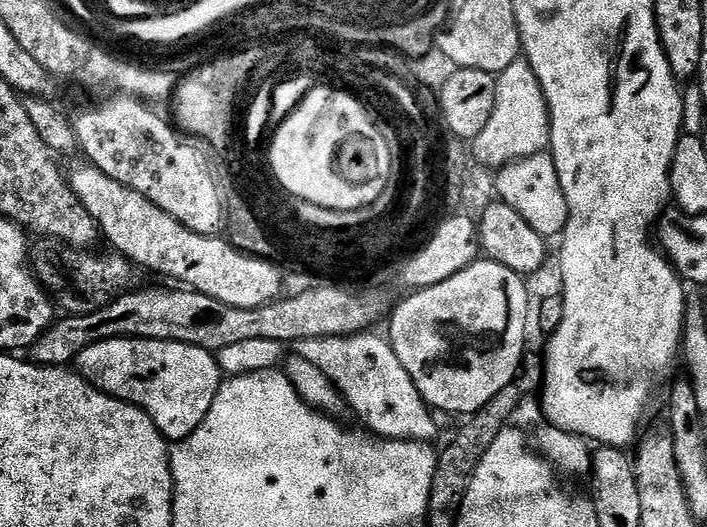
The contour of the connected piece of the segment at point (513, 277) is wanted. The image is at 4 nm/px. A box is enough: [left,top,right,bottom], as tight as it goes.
[390,258,527,418]

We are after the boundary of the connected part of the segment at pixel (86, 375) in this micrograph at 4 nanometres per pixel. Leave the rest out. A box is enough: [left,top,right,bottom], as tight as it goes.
[74,336,222,418]

